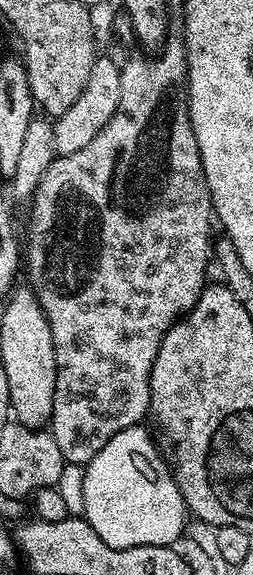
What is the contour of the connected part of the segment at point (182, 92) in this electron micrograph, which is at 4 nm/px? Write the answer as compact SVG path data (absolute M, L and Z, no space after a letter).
M169 40L155 56L140 57L144 58L132 58L128 63L123 63L120 71L122 92L118 92L118 108L114 116L110 116L110 124L106 124L106 128L102 128L102 132L98 132L98 136L94 136L94 140L90 140L86 148L53 158L46 176L42 176L36 193L30 199L32 215L28 218L26 282L36 293L38 304L42 304L42 312L46 312L46 320L54 336L56 391L50 433L54 436L54 444L58 444L58 452L62 452L65 462L88 463L94 456L98 456L98 452L102 452L102 448L106 448L106 440L118 436L118 432L126 428L141 425L148 418L150 372L154 368L158 348L170 327L178 318L190 313L199 300L200 293L206 289L204 273L208 270L208 262L210 266L214 215L210 188L206 184L202 168L202 156L198 152L198 140L194 140L194 128L188 115L188 61L184 44L180 40Z

